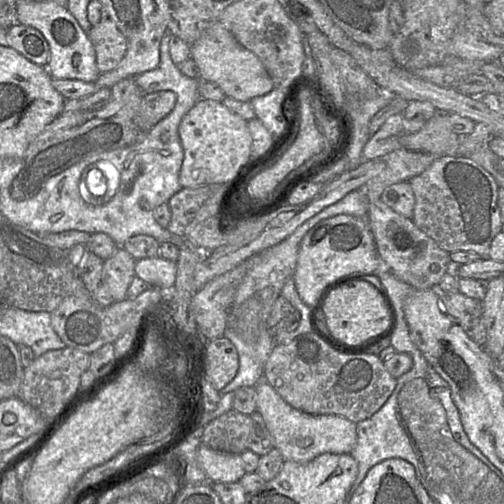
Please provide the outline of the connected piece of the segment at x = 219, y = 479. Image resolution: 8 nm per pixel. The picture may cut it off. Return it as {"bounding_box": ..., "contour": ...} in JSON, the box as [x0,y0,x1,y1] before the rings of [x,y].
{"bounding_box":[197,444,246,483],"contour":[[[203,444],[197,450],[197,464],[211,483],[236,483],[246,474],[240,455],[215,451]]]}

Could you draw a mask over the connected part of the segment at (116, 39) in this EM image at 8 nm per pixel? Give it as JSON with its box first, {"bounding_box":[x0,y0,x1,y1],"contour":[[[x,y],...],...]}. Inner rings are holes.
{"bounding_box":[88,18,126,74],"contour":[[[109,18],[91,26],[88,36],[95,50],[100,74],[114,70],[126,54],[126,37]]]}

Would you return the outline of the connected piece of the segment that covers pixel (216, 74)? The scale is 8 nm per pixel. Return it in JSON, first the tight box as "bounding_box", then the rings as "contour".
{"bounding_box":[190,21,274,102],"contour":[[[215,21],[190,45],[190,58],[198,68],[201,81],[217,84],[226,97],[250,102],[274,89],[274,84],[259,58],[238,43],[224,25]]]}

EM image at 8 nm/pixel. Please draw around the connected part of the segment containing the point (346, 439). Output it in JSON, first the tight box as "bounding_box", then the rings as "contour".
{"bounding_box":[254,380,357,464],"contour":[[[265,380],[258,382],[254,389],[257,412],[263,417],[266,427],[273,437],[275,449],[281,453],[284,461],[306,464],[324,453],[350,454],[354,449],[357,442],[355,423],[337,415],[310,415],[301,412],[286,403]]]}

